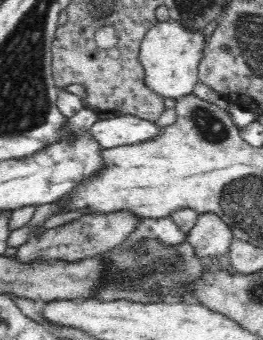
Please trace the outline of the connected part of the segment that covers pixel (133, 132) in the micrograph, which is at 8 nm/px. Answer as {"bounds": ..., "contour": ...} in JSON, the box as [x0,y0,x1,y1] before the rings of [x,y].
{"bounds":[90,115,166,148],"contour":[[[120,115],[109,120],[99,120],[92,126],[90,134],[103,148],[133,145],[155,139],[166,127],[139,117]]]}

